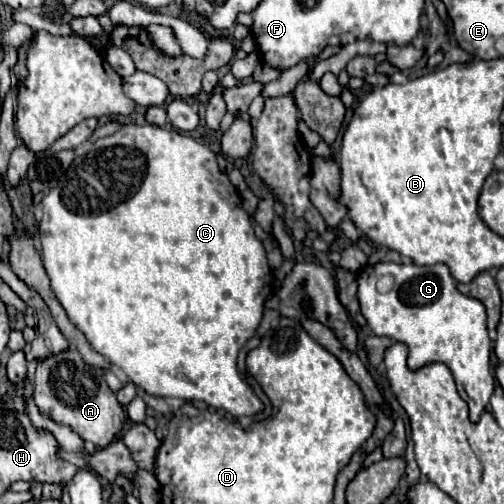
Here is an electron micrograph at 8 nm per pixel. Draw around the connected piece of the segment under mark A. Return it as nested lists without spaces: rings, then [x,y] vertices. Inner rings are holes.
[[[68,347],[60,353],[44,357],[36,367],[36,391],[34,401],[42,413],[62,425],[70,425],[84,441],[96,447],[106,447],[114,441],[124,423],[124,409],[118,403],[114,391],[104,381],[102,373],[82,361],[76,347]]]

